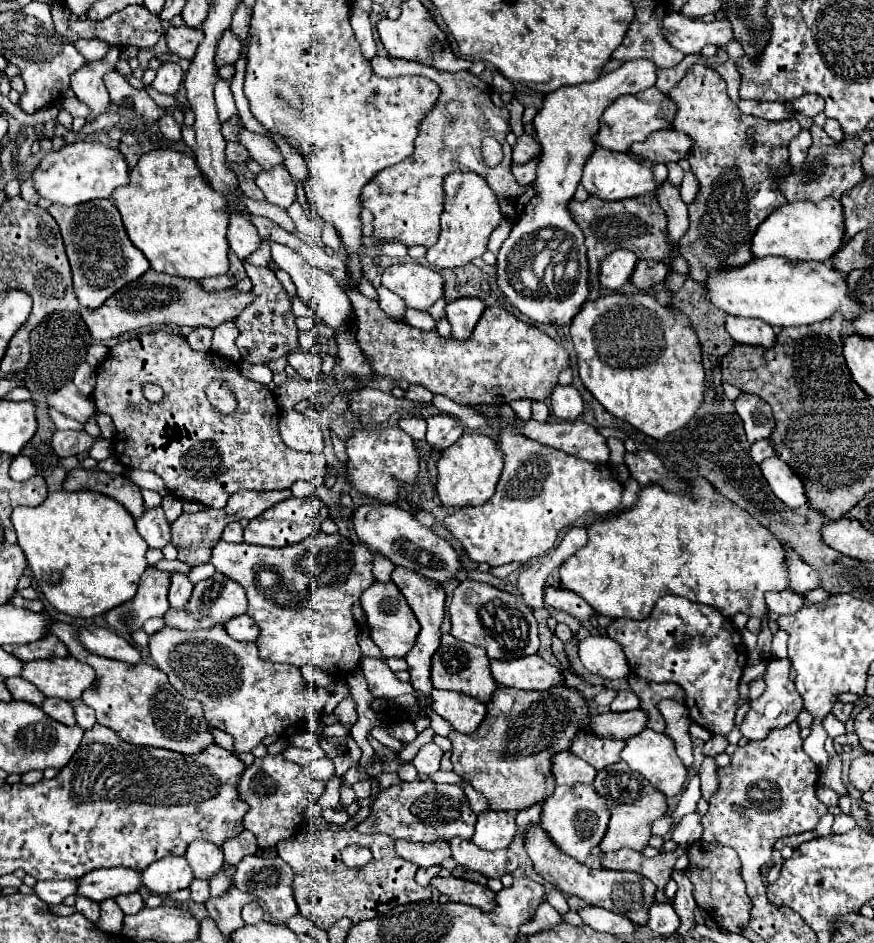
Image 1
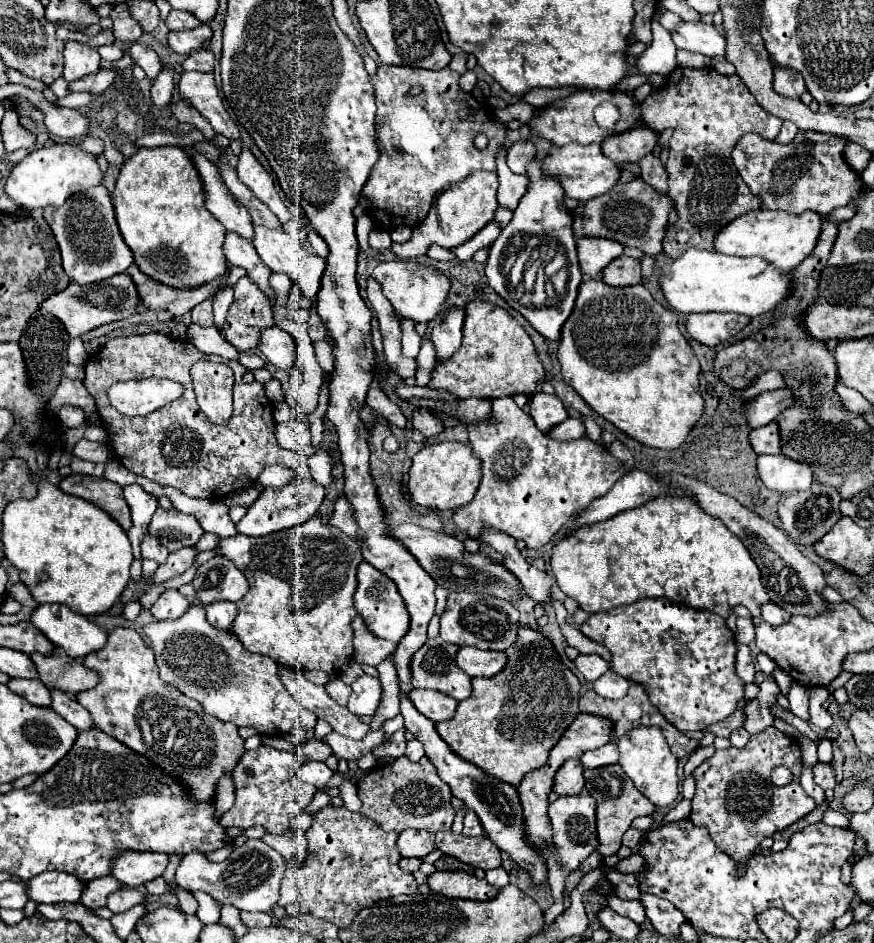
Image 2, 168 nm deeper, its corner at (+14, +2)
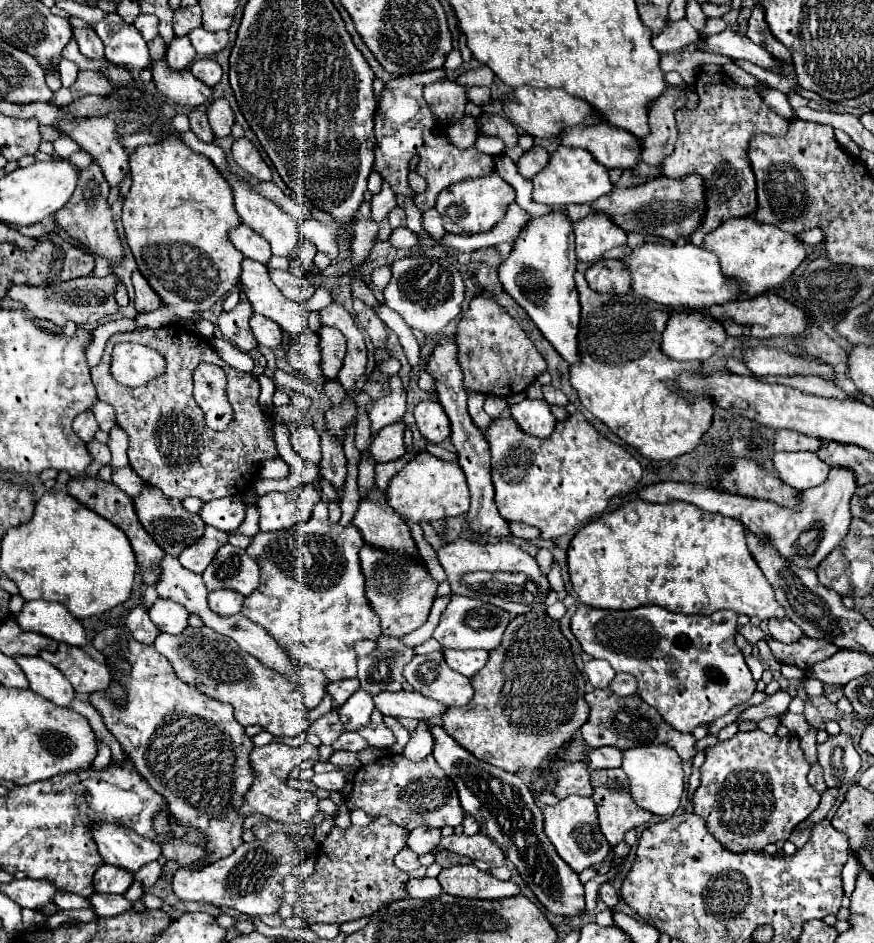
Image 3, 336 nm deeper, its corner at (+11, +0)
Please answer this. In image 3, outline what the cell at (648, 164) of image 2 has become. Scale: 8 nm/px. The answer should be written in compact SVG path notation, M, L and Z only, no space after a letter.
M684 90L664 92L648 112L650 132L642 140L642 162L650 166L662 166L664 158L672 154L676 142L674 112L686 102Z

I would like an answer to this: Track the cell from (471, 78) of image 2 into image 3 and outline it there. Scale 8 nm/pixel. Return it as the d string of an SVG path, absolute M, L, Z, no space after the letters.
M440 80L424 86L424 100L440 118L442 124L460 120L464 116L464 106L468 104L466 92L470 86L458 84L456 80Z

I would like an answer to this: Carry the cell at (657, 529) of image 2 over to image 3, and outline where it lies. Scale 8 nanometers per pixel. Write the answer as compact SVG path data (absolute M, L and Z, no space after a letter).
M628 500L624 506L592 520L574 534L568 546L568 572L578 600L592 608L628 610L642 604L656 604L682 614L708 616L716 610L732 610L760 620L786 616L784 608L774 600L772 586L746 548L744 524L734 518L704 512L688 502L650 504Z

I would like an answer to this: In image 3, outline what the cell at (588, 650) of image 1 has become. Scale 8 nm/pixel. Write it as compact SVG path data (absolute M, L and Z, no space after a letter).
M590 660L584 664L584 672L588 676L588 682L594 686L594 688L608 688L608 684L612 682L614 678L614 670L608 662L604 660Z

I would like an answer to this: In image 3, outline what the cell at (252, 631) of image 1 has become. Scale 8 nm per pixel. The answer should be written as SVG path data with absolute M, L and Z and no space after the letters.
M216 590L208 594L208 606L212 612L220 616L236 616L242 610L244 596L236 594L234 590Z

